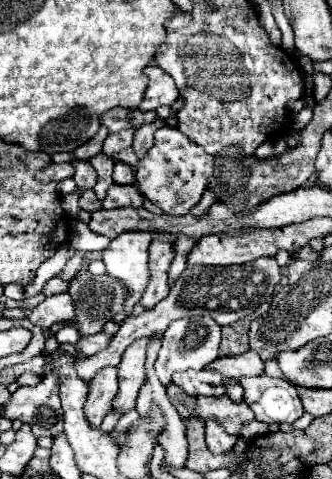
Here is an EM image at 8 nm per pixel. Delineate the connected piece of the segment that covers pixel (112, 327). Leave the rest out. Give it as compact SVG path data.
M106 322L106 326L98 332L98 334L92 334L92 336L80 336L78 342L76 342L76 348L86 354L86 356L92 356L96 354L98 350L106 348L106 344L110 342L110 338L118 332L118 324L116 322Z

